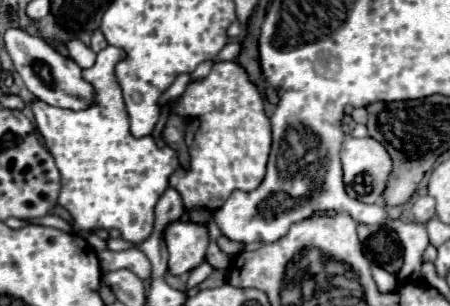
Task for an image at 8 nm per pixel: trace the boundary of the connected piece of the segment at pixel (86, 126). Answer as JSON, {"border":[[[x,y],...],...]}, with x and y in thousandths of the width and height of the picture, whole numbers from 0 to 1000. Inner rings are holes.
{"border":[[[236,150],[218,170],[218,190],[204,222],[191,222],[182,235],[182,255],[204,275],[209,288],[209,340],[191,359],[147,359],[129,346],[111,346],[84,320],[71,327],[71,366],[80,392],[84,431],[98,444],[107,497],[120,510],[120,529],[138,569],[138,621],[129,667],[142,673],[160,712],[164,712],[164,752],[196,752],[209,758],[218,745],[227,752],[267,752],[271,778],[284,791],[316,791],[338,765],[342,745],[342,673],[351,647],[373,614],[378,569],[400,542],[391,497],[378,477],[351,484],[338,444],[298,451],[289,438],[289,392],[284,366],[271,327],[271,294],[258,261],[253,222],[262,203],[280,190],[280,170],[258,150]]]}

